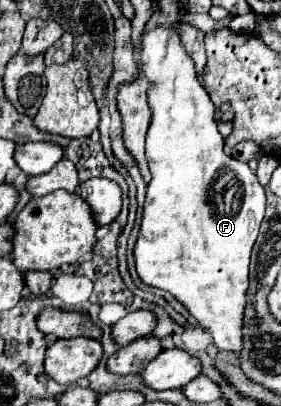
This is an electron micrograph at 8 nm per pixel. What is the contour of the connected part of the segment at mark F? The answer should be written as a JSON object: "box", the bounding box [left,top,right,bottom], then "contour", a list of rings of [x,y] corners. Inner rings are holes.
{"box":[134,26,264,354],"contour":[[[164,26],[142,32],[138,58],[138,68],[150,82],[148,104],[152,112],[150,128],[146,134],[146,158],[150,164],[152,180],[148,184],[144,202],[142,230],[134,248],[138,276],[148,286],[156,286],[174,294],[198,320],[198,324],[212,334],[220,350],[238,354],[238,348],[242,346],[240,328],[246,304],[250,250],[256,242],[258,228],[264,218],[264,186],[258,182],[256,174],[248,168],[246,162],[240,162],[238,158],[224,152],[224,142],[214,118],[216,106],[198,82],[194,62],[188,56],[178,32]],[[206,178],[214,180],[206,186]],[[216,196],[222,202],[220,206],[216,204]]]}

